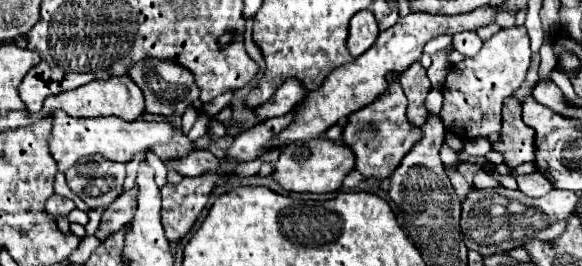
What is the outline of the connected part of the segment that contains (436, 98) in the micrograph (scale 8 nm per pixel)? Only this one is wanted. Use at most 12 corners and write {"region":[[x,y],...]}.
{"region":[[432,88],[425,106],[432,114],[439,114],[443,104],[442,90]]}

